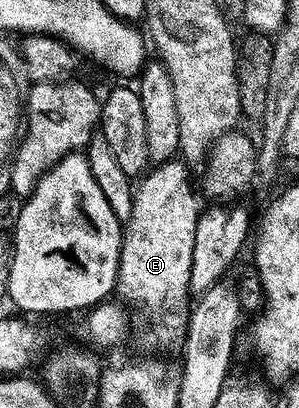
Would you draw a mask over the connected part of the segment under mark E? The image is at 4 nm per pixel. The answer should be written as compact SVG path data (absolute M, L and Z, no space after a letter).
M178 159L159 164L154 170L151 170L143 178L142 182L144 183L141 187L138 187L132 215L126 222L123 232L116 293L117 296L123 297L121 300L125 304L130 303L156 313L157 323L152 324L148 330L142 331L138 335L139 343L149 347L152 350L149 352L152 353L154 353L154 350L170 344L176 338L178 338L177 340L183 338L189 322L190 302L188 303L188 297L190 298L192 293L190 290L191 267L197 223L199 223L202 214L201 208L198 209L196 195L192 191L190 174L192 174L191 170L186 163Z

